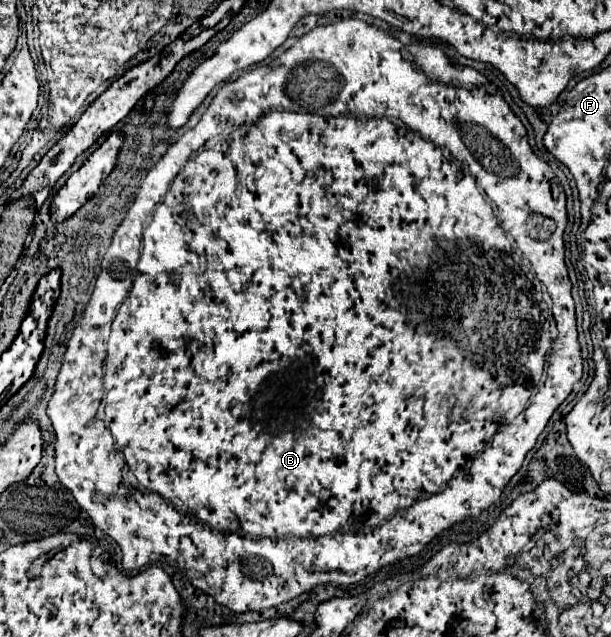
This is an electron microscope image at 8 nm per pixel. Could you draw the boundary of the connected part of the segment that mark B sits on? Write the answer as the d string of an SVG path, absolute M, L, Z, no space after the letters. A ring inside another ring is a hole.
M352 17L352 19L344 19L344 21L340 21L340 23L334 23L334 25L324 25L324 27L316 27L316 29L312 29L312 31L310 31L310 33L306 33L306 35L304 35L304 37L300 37L300 39L298 39L298 41L296 41L296 45L294 45L294 47L290 47L290 49L288 49L288 51L286 51L286 53L284 53L284 55L280 55L280 57L278 57L278 59L274 59L274 61L272 61L272 63L270 63L270 65L264 65L264 67L256 67L256 69L252 69L252 71L248 71L248 73L244 73L244 75L240 75L240 77L238 77L238 79L234 79L234 81L228 81L228 83L224 83L224 85L222 85L222 87L220 87L220 89L218 89L218 93L216 93L216 95L214 95L214 99L212 99L212 103L210 103L210 105L208 105L208 109L206 109L206 111L204 111L204 115L202 115L202 117L200 117L200 121L198 121L198 123L196 123L196 127L192 127L192 129L190 129L190 131L186 131L186 133L184 133L184 135L182 135L182 137L180 137L180 139L178 139L178 141L174 141L174 143L172 143L172 145L170 145L170 149L168 149L168 151L166 151L166 155L164 155L164 157L162 157L162 159L160 159L160 163L158 163L158 165L156 165L156 167L154 167L154 169L150 169L150 173L148 173L148 175L146 175L146 179L144 179L144 181L142 181L142 187L140 187L140 193L138 193L138 197L136 197L136 201L134 201L134 203L132 203L132 207L130 207L130 209L128 209L128 213L126 213L126 217L124 217L124 221L122 221L122 223L120 223L120 227L118 227L118 229L116 229L116 233L114 233L114 237L112 237L112 245L110 245L110 247L108 247L108 251L106 251L106 255L104 255L104 259L102 259L102 265L100 265L100 267L102 267L102 271L100 271L100 275L98 275L98 279L96 279L96 287L94 287L94 291L92 291L92 297L90 297L90 301L88 301L88 305L86 305L86 309L90 309L90 325L84 325L84 324L82 324L82 322L81 322L81 320L80 320L80 322L79 322L79 323L78 323L78 324L77 324L77 325L76 325L76 327L75 327L75 328L74 328L74 329L73 329L73 333L72 333L72 339L70 339L70 341L68 341L68 342L67 342L67 348L66 348L66 352L65 352L65 353L64 353L64 356L63 356L63 359L62 359L62 367L60 367L60 373L58 373L58 379L56 379L56 385L54 385L54 393L52 393L52 397L50 397L50 401L48 401L48 417L50 417L50 421L52 421L52 427L54 427L54 431L56 431L56 475L58 475L58 477L60 477L60 481L62 481L62 485L66 485L66 487L68 487L68 489L70 489L70 491L72 491L72 495L74 495L74 497L76 497L76 501L78 501L78 505L80 505L80 507L82 507L82 509L84 509L84 511L88 511L88 515L90 515L90 519L92 519L92 521L94 521L94 525L96 525L96 527L100 527L100 529L102 529L102 531L104 531L104 533L108 533L108 535L110 535L110 537L112 537L112 539L114 539L114 541L116 541L116 543L118 543L118 545L120 545L120 549L122 549L122 553L124 553L124 557L122 557L122 565L124 565L124 569L126 569L126 571L136 571L136 569L142 569L142 567L144 567L144 565L148 565L148 563L150 563L150 561L152 561L152 559L154 559L154 555L156 555L156 557L172 557L172 559L176 559L176 563L178 563L178 565L180 565L180 569L182 569L182 575L186 575L186 577L188 577L188 579L190 579L190 583L192 583L192 585L194 585L194 587L198 587L198 589L202 589L202 591L204 591L204 593L208 593L208 595L212 595L212 597L214 597L214 599L216 599L216 603L220 603L220 605L226 605L226 607L228 607L228 609L232 609L232 611L236 611L236 613L244 613L244 611L264 611L264 609L270 609L270 607L276 607L276 605L280 605L280 603L286 603L286 601L290 601L290 599L294 599L294 597L300 597L300 595L302 595L302 593L308 593L308 591L310 591L310 589L314 589L314 587L316 587L316 585L324 585L324 583L336 583L336 585L350 585L350 583L358 583L358 581L362 581L362 579L364 579L364 577L368 577L368 575L372 575L372 573L376 573L376 571L380 571L380 569L382 569L382 567L386 567L386 565L394 565L394 563L398 563L398 561L402 561L402 559L406 559L406 557L412 557L412 555L418 555L418 553L420 553L420 551L422 551L422 549L424 549L424 547L426 547L426 545L428 545L428 543L430 543L430 541L432 541L432 539L434 539L434 537L436 537L436 535L440 535L440 533L442 533L442 531L446 531L446 529L450 529L450 527L454 527L454 525L458 525L458 523L466 523L466 521L470 521L470 519L476 519L476 517L480 517L480 513L482 513L482 511L484 511L484 509L488 509L488 507L490 507L490 505L494 505L494 503L496 503L496 501L498 501L498 499L500 499L500 495L502 495L502 491L504 491L504 487L506 487L506 485L508 485L508 481L510 481L510 479L512 479L512 477L514 477L514 475L516 475L516 473L518 473L518 471L520 471L520 467L522 467L522 463L524 463L524 457L526 457L526 453L528 453L528 451L530 451L530 449L532 449L532 447L534 447L534 445L536 445L536 439L538 439L538 435L540 435L540 433L542 433L542 431L544 431L544 427L546 427L546 423L548 423L548 419L550 419L550 417L552 417L552 413L554 413L554 411L556 411L556 409L558 409L558 405L560 405L560 403L562 403L562 401L564 401L564 399L566 399L566 397L568 397L568 395L570 395L570 391L572 391L572 390L573 390L573 387L574 387L574 385L576 385L576 383L578 383L578 381L580 381L580 379L581 379L581 377L582 377L582 375L583 375L583 360L582 360L582 357L580 357L580 345L579 345L579 342L578 342L578 331L577 331L577 326L576 326L576 315L574 315L574 301L572 301L572 283L570 283L570 277L568 277L568 269L566 269L566 263L564 263L564 229L566 229L566 223L568 223L568 211L566 211L566 195L564 195L564 189L562 189L562 185L560 185L560 181L558 181L558 177L556 177L556 175L552 175L552 171L550 171L550 165L548 165L548 163L544 163L544 161L542 161L542 159L538 159L538 157L536 157L536 155L534 155L534 153L532 153L532 147L530 147L530 143L528 143L528 135L526 135L526 127L524 127L524 125L522 125L522 121L520 121L520 119L518 119L518 117L516 117L516 115L514 115L514 111L512 111L512 109L510 109L510 107L508 107L508 103L506 103L506 101L504 101L504 97L502 97L502 93L500 93L500 91L498 91L498 87L496 87L496 85L494 85L494 83L490 83L490 81L488 81L488 79L486 79L486 77L484 77L484 75L482 75L482 73L478 73L478 71L476 71L476 69L472 69L472 67L462 67L462 65L456 65L456 63L452 63L452 61L450 61L450 59L448 59L448 57L446 57L446 55L444 55L444 53L442 53L442 51L440 51L440 49L438 49L438 47L420 47L420 45L410 45L410 51L408 51L408 49L406 49L406 45L402 45L402 43L400 43L400 41L398 41L398 39L394 39L394 37L390 37L390 35L388 35L388 33L384 33L384 31L380 31L380 29L376 29L376 27L374 27L374 25L370 25L370 23L366 23L366 21L362 21L362 19L356 19L356 17ZM384 115L386 115L386 117L388 117L388 119L390 119L390 117L396 117L396 119L400 119L400 121L402 121L402 123L406 123L406 125L408 125L408 127L406 127L406 125L394 125L394 123L392 123L392 121L388 121L388 119L384 119ZM232 125L236 125L236 127L238 127L238 125L240 125L240 127L238 127L238 129L228 129L228 131L226 131L226 133L222 133L222 137L218 137L218 139L216 139L216 141L212 141L212 143L210 143L210 145L206 145L206 141L210 141L210 139L212 139L212 137L216 137L216 135L220 135L220 131L224 131L224 129L226 129L226 127L232 127ZM436 145L442 145L442 147L446 147L446 149L448 149L448 151L450 151L450 153L452 153L452 157L450 157L450 155L446 155L446 153L444 153L444 151L442 151L442 149L440 149L440 147L436 147ZM476 259L482 259L482 265L476 265ZM555 319L556 319L556 322L555 322L555 323L556 323L556 325L558 325L558 337L556 337L556 339L554 339L554 343L552 343L552 337L550 337L550 321L551 321L551 320L554 320L554 321L555 321ZM546 357L548 357L548 377L546 377L546 381L544 381L544 385L542 385L542 387L540 387L540 391L538 391L538 393L536 393L536 395L534 395L534 387L538 387L538 385L540 385L540 383L542 383L542 373L544 373L544 365L546 365ZM104 359L106 359L106 373L104 373L104 389L106 389L106 421L102 421L102 422L103 422L103 423L102 423L102 429L86 429L86 425L88 425L88 423L90 423L90 421L94 421L94 419L96 419L96 411L98 411L98 405L100 405L100 401L102 401L102 395L104 395L104 394L105 394L105 390L104 390L104 389L102 389L102 367L104 367ZM114 441L116 441L116 447L122 447L122 455L124 455L124 459L126 459L126 463L128 463L128 467L130 467L130 471L132 471L132 473L134 473L134 475L136 475L136 479L138 479L138 481L140 481L140 485L144 485L144 487L146 487L146 489L148 489L148 491L152 491L152 493L148 493L148 495L142 495L142 493L138 493L138 491L134 491L134 489L130 489L130 487L128 487L128 485L122 485L122 489L118 489L118 483L120 483L120 481L122 481L122 469L126 469L126 463L124 463L124 461L122 461L122 455L120 455L120 453L118 453L118 451L116 451L116 447L114 447Z

